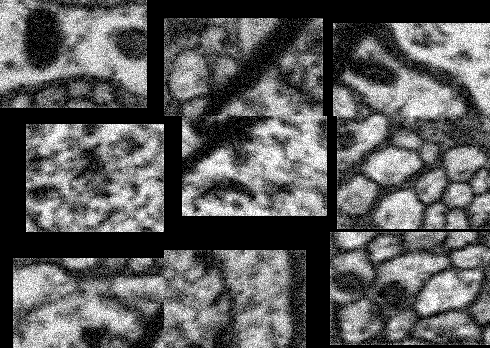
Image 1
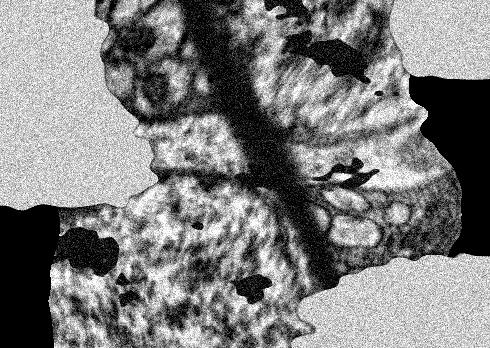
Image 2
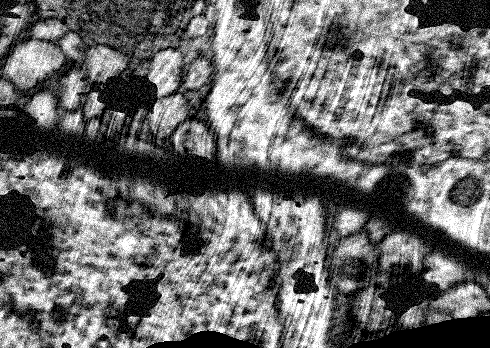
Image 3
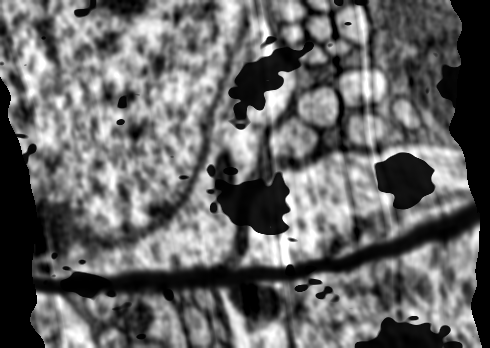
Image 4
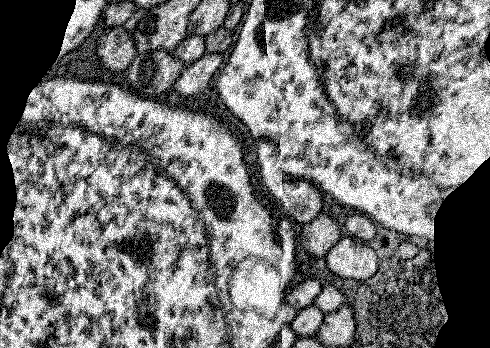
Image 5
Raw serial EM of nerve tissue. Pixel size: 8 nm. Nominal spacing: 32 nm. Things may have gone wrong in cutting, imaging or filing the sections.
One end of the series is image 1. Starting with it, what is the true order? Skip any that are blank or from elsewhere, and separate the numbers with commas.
1, 4, 2, 3, 5

